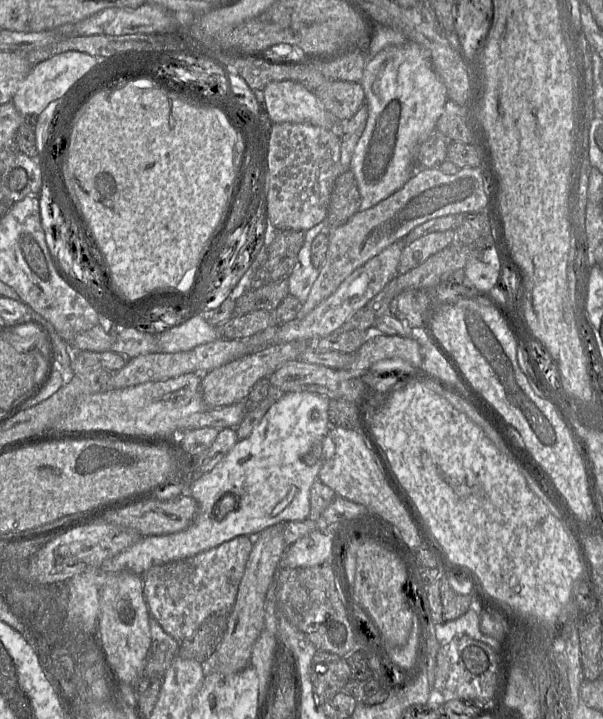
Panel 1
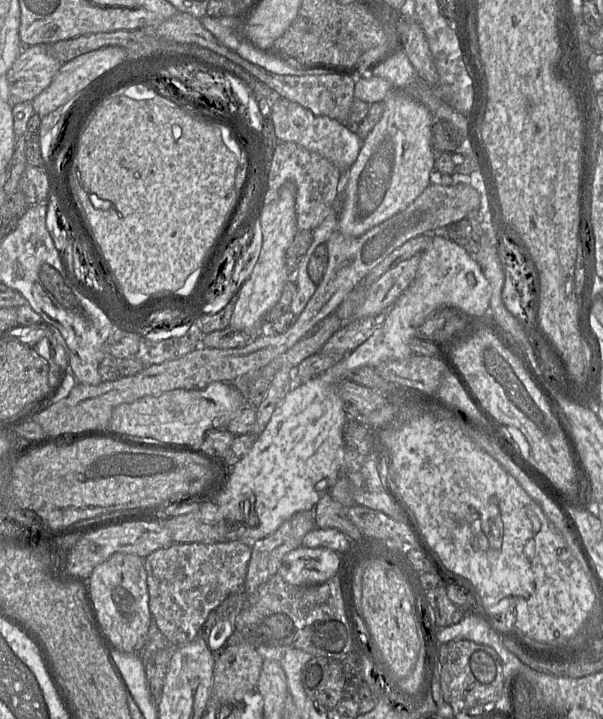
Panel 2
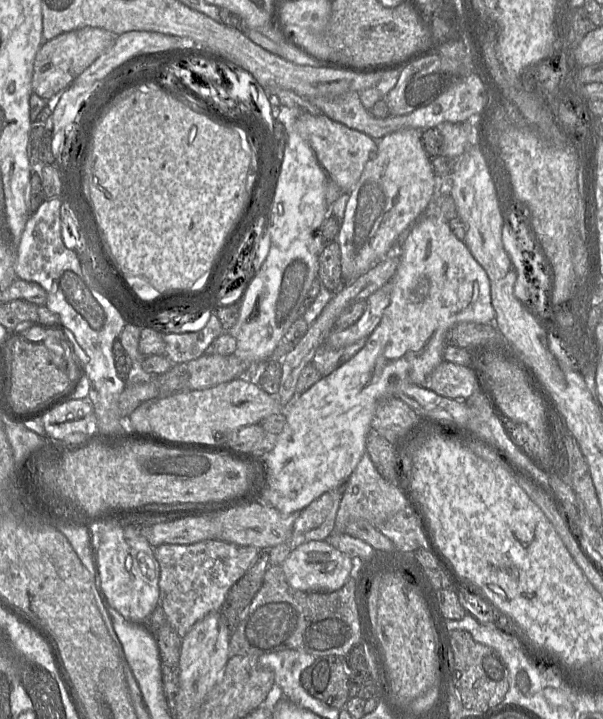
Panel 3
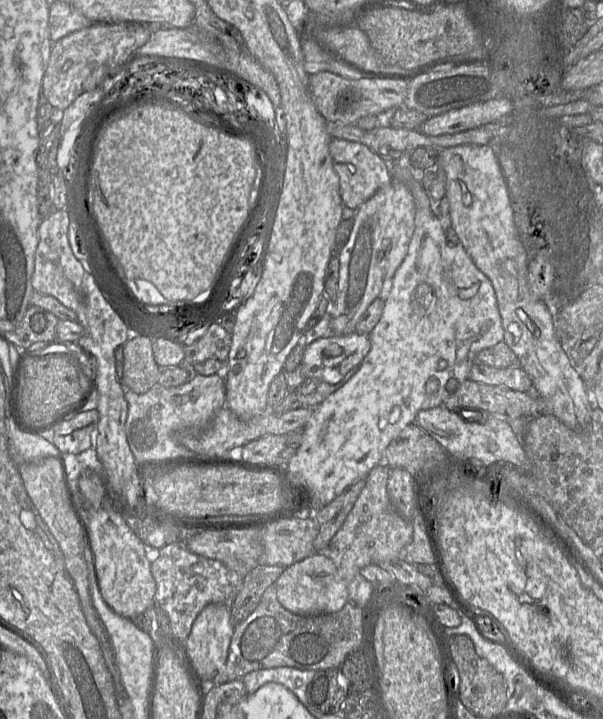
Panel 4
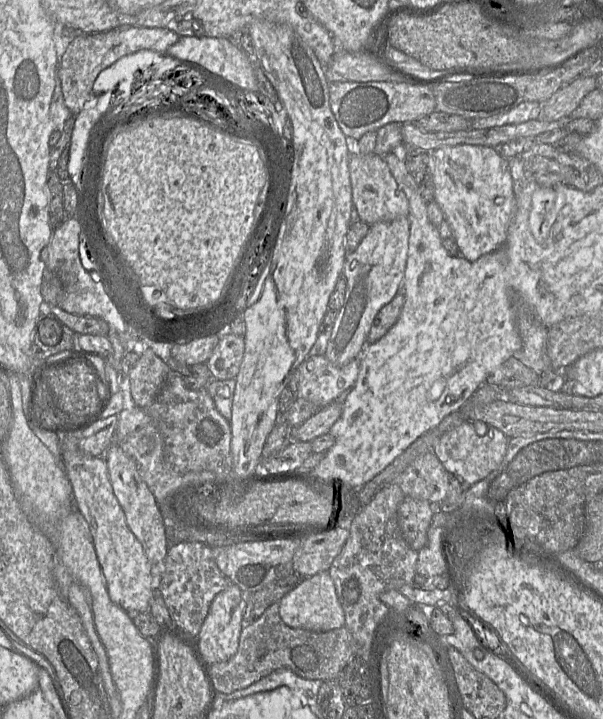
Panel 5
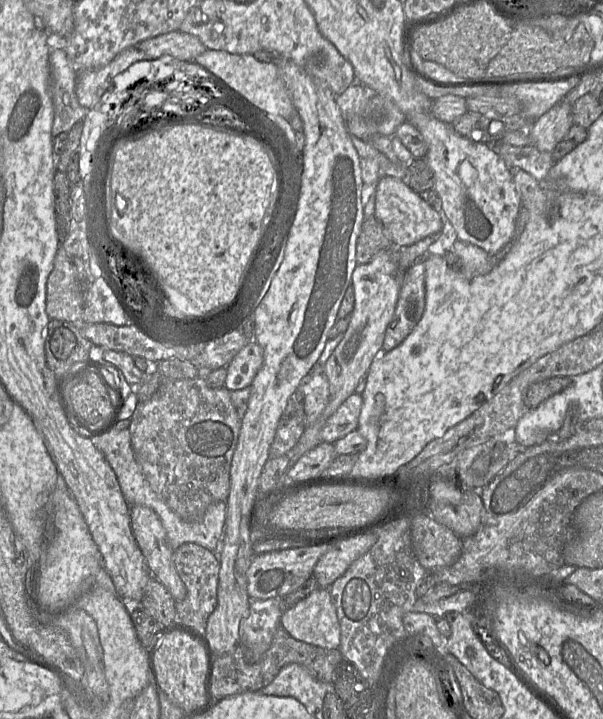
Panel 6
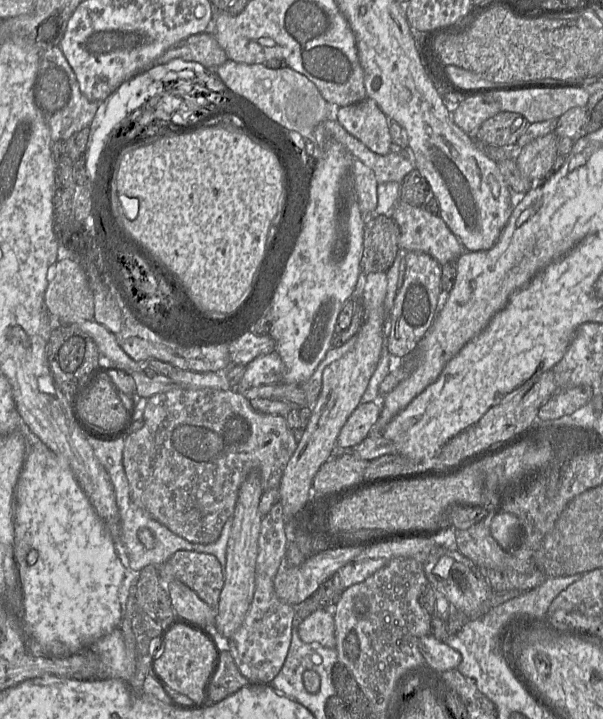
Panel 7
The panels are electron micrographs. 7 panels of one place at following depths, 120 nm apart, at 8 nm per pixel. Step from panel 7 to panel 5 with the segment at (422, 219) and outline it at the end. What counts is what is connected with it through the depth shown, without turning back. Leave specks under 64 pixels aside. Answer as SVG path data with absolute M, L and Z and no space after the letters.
M352 154L349 159L352 202L361 222L373 225L408 217L409 202L398 186L383 157L372 154Z

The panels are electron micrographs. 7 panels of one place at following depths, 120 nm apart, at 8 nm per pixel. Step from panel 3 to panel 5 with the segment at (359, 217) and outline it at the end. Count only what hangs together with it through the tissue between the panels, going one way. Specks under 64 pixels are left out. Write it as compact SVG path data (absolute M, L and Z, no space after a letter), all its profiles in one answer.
M408 217L378 222L370 226L357 249L347 255L342 270L342 276L346 281L345 298L338 311L325 353L330 362L345 365L353 359L360 358L378 312L402 289L408 259L409 238Z

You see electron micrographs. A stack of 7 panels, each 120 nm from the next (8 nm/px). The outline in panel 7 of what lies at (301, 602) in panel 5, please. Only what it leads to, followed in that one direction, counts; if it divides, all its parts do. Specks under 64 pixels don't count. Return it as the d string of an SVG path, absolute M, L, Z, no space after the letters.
M317 609L309 614L298 624L297 632L306 643L336 648L335 619L327 609Z

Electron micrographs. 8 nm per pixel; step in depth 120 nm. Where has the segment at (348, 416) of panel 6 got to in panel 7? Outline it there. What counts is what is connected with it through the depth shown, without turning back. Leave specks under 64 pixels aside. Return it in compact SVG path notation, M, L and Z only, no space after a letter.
M380 394L371 402L361 402L352 412L342 427L337 438L337 446L342 449L352 449L362 442L377 422L383 408Z

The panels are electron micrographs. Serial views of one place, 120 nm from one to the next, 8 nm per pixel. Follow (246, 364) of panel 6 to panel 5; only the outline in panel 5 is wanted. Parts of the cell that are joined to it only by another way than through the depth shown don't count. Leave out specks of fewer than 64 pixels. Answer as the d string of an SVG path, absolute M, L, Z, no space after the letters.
M233 333L221 336L212 355L206 362L213 379L235 379L244 358L244 351L244 336L237 336Z

